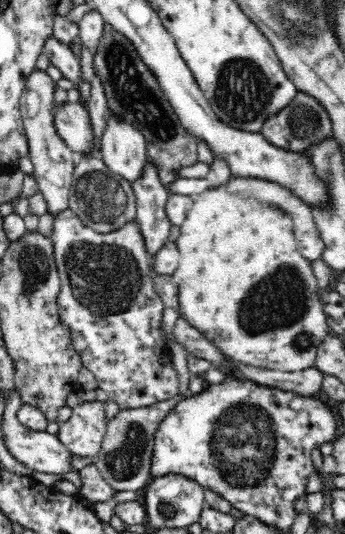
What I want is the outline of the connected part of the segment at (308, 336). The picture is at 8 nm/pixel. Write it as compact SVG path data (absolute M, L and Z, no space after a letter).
M223 188L205 190L193 198L193 207L176 240L180 262L173 279L181 293L177 295L181 317L219 349L224 355L223 365L229 369L253 365L255 369L293 373L315 367L317 349L328 335L328 325L310 261L295 247L291 217L279 208L241 198Z

